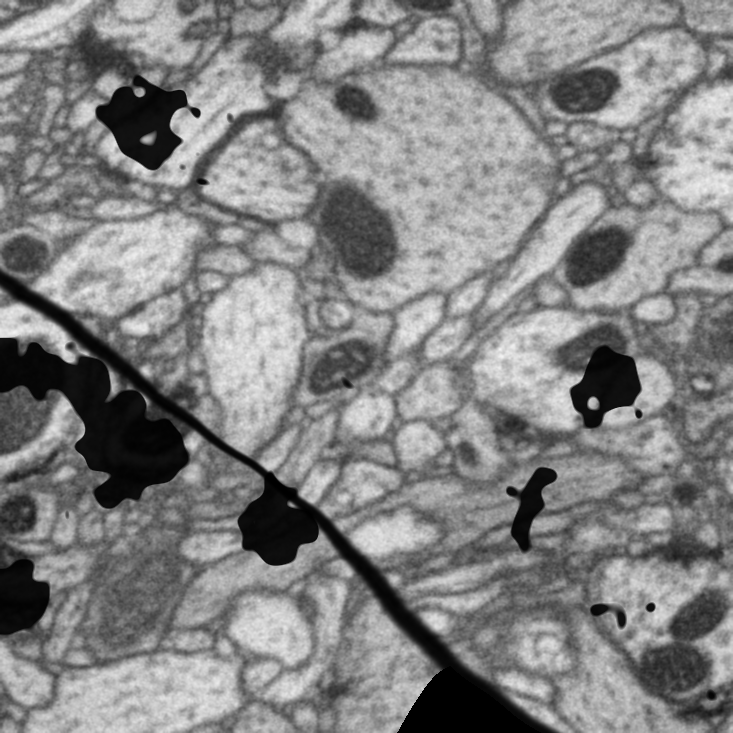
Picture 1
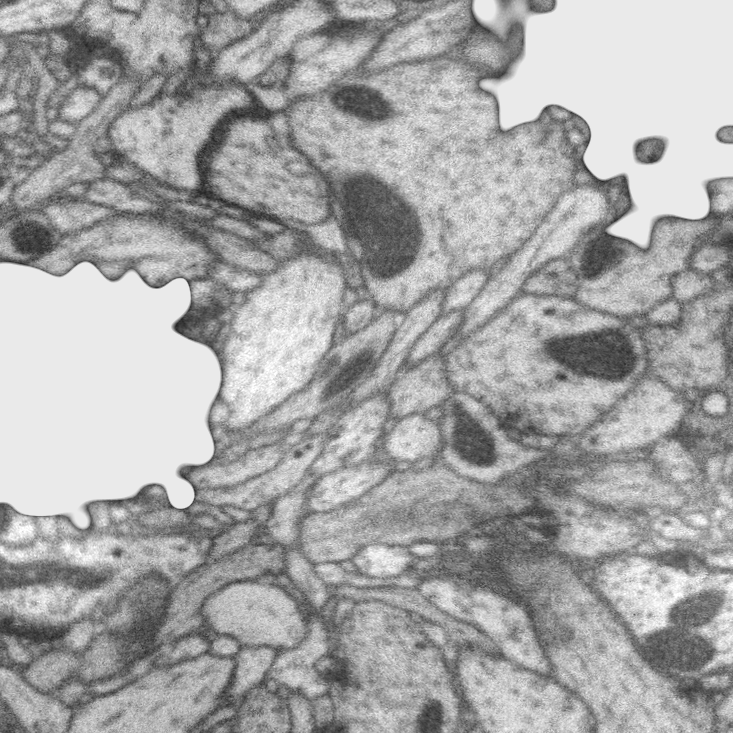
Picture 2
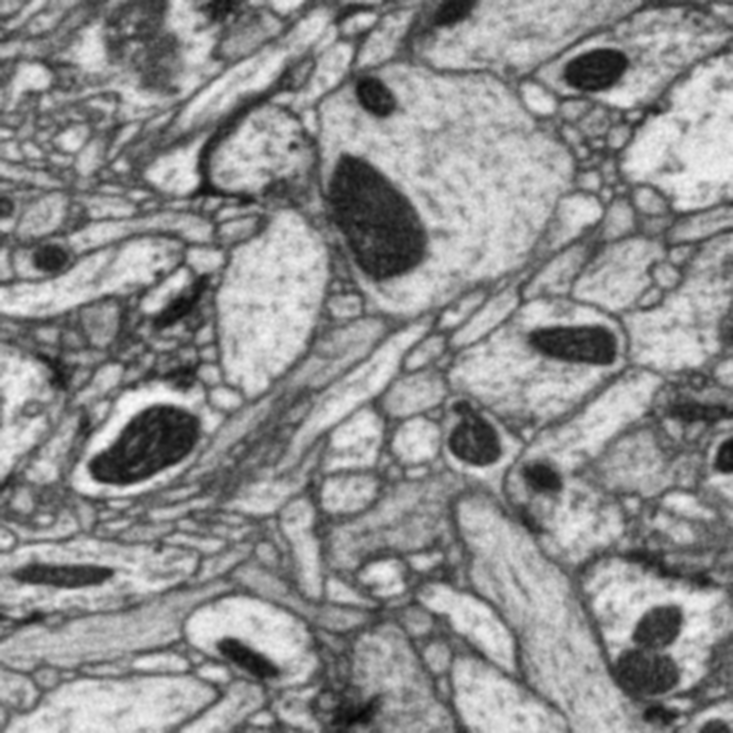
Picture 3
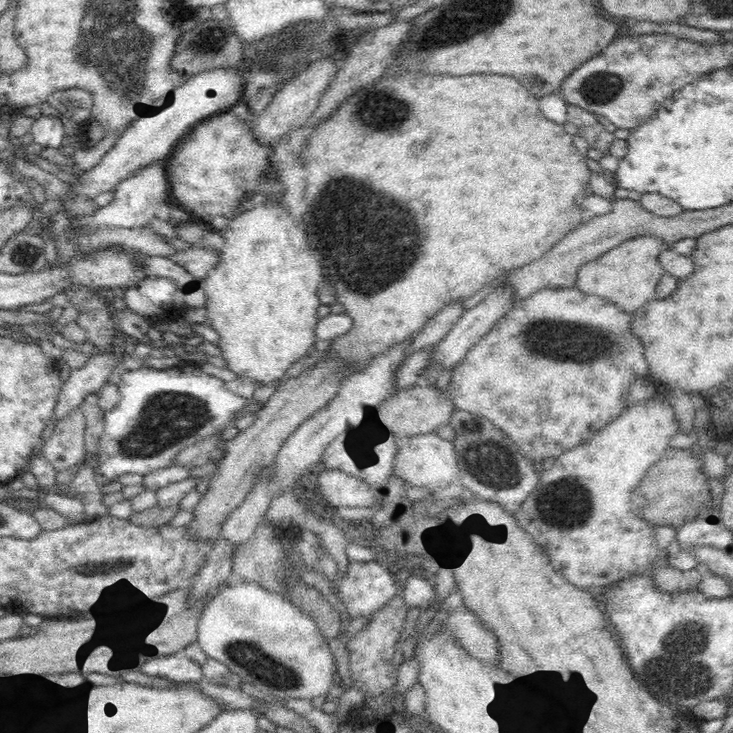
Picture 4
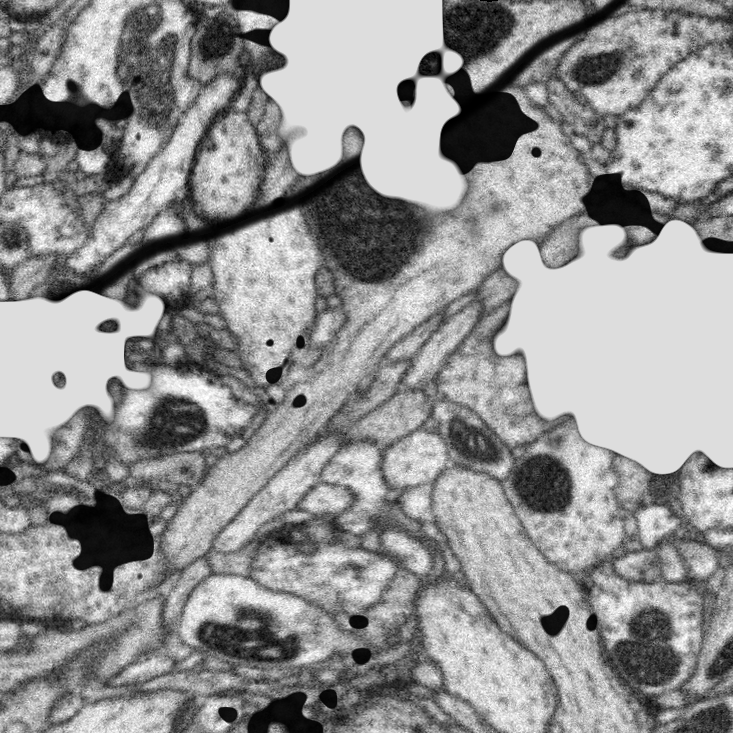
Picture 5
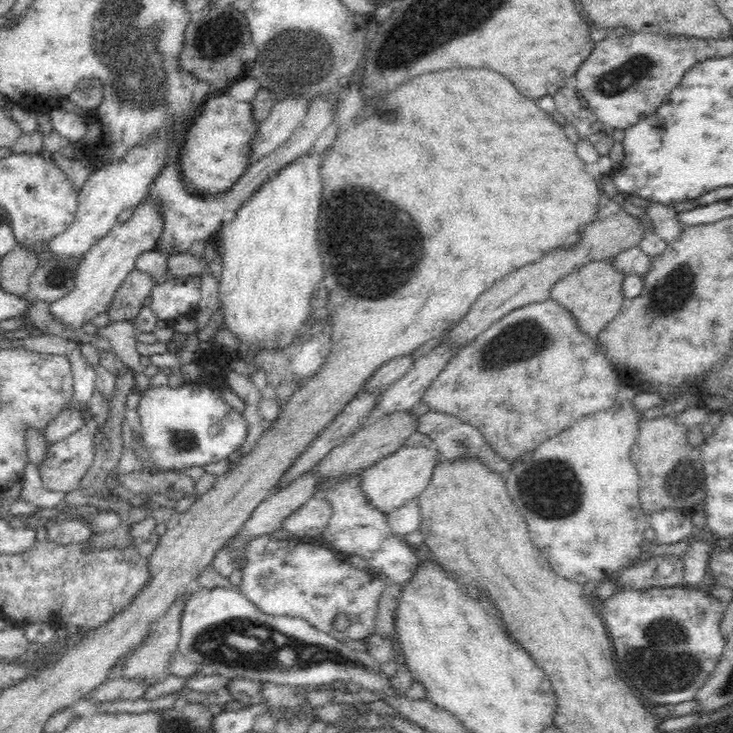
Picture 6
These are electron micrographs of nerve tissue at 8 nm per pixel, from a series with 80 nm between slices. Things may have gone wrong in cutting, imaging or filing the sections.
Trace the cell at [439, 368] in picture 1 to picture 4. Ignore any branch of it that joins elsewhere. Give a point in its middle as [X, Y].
[412, 411]

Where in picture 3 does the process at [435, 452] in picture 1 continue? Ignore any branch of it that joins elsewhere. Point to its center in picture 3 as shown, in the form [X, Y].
[417, 441]

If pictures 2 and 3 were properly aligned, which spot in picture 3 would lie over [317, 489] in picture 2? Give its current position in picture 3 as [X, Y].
[332, 483]

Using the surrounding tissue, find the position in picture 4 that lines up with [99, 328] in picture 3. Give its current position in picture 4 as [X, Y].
[86, 320]

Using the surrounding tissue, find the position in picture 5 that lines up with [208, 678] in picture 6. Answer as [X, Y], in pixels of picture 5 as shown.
[204, 665]

